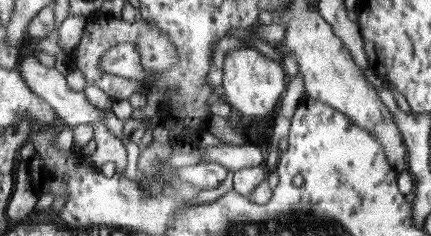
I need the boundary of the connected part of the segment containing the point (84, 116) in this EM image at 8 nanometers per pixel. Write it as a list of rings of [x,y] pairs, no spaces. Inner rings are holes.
[[[33,55],[23,58],[23,60],[17,65],[16,69],[25,79],[27,87],[30,87],[30,90],[33,91],[34,94],[39,95],[39,98],[43,98],[45,102],[51,105],[51,108],[55,110],[55,114],[57,114],[60,119],[61,125],[74,128],[81,124],[94,124],[95,122],[103,123],[107,110],[100,110],[93,104],[90,104],[87,101],[84,92],[74,92],[73,90],[70,90],[69,86],[67,86],[65,76],[57,71],[55,67],[47,68],[43,66],[39,62],[39,59]]]

